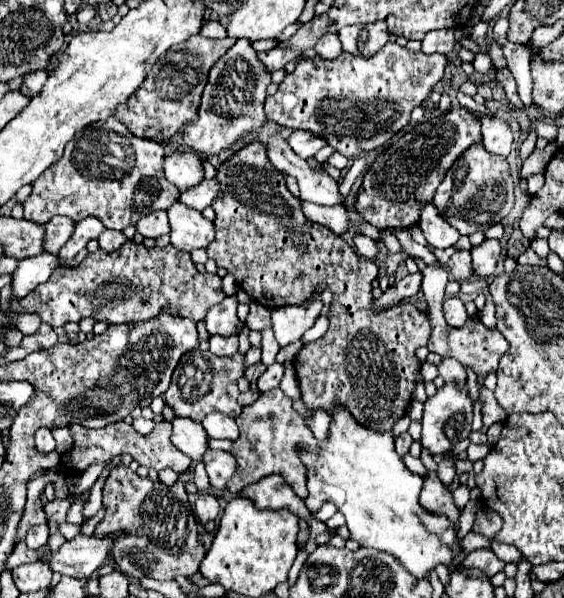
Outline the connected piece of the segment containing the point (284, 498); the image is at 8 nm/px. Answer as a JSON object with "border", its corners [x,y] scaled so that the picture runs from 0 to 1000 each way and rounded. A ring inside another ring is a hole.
{"border":[[[496,794],[468,798],[468,801],[461,801],[457,808],[447,808],[447,811],[433,814],[426,828],[447,834],[457,848],[468,848],[468,851],[472,851],[472,848],[475,848],[475,851],[504,851],[504,848],[511,848],[511,851],[521,855],[528,865],[535,865],[539,871],[546,871],[546,878],[550,878],[550,901],[546,901],[546,908],[539,911],[539,921],[543,921],[546,928],[557,925],[557,918],[564,915],[560,901],[564,901],[571,891],[582,888],[578,875],[560,871],[560,868],[550,861],[546,848],[521,828],[518,814],[514,814]]]}

